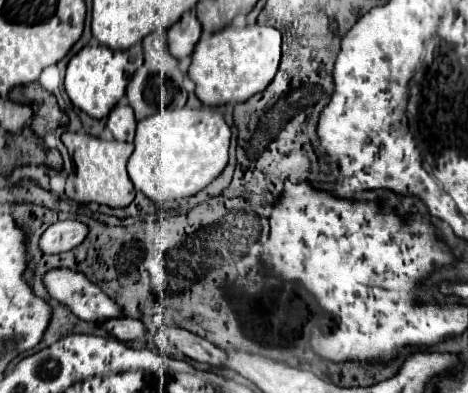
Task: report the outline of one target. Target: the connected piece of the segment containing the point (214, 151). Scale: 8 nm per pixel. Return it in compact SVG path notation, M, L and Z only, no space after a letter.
M208 107L158 111L138 121L134 145L136 149L128 159L128 175L134 187L158 203L184 199L202 191L226 167L230 127L222 113Z

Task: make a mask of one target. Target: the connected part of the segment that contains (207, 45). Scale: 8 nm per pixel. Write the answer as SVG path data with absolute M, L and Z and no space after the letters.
M228 25L218 33L212 33L194 47L188 77L196 83L196 97L208 105L240 103L252 95L264 91L274 79L280 63L280 31L268 25L234 27Z

